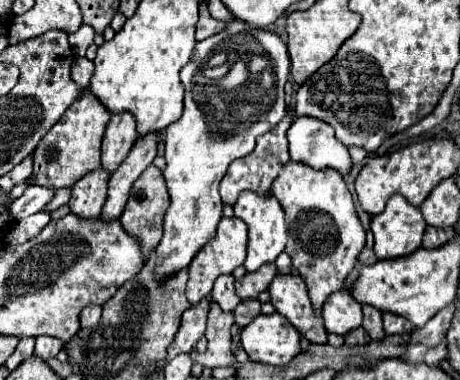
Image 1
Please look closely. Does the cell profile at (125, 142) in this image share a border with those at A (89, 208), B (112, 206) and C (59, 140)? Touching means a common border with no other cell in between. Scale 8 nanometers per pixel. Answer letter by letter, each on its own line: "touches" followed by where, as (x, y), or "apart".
A: touches (105, 170)
B: touches (125, 157)
C: touches (101, 140)

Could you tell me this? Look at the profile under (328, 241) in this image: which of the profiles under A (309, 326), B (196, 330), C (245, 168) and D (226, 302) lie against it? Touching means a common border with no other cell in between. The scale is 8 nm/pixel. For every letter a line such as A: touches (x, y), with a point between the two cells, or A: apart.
A: touches (308, 294)
B: apart
C: touches (276, 176)
D: apart

